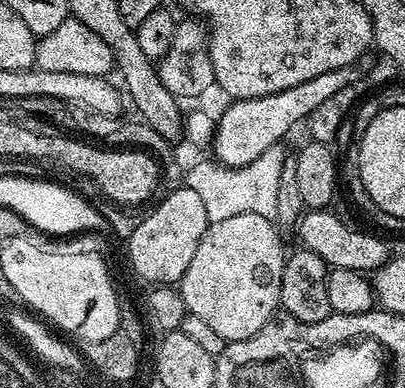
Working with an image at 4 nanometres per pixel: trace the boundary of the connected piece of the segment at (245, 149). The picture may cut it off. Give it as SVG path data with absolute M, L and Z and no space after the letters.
M354 66L339 67L335 71L323 71L323 75L315 75L304 83L299 83L296 87L288 88L285 91L275 92L267 96L252 97L247 100L232 100L229 107L218 116L216 131L213 142L214 156L216 160L228 167L243 167L255 161L263 151L271 146L283 141L283 137L299 122L304 122L316 107L331 99L331 95L336 95L338 91L343 91L343 87L358 84L359 78L356 77Z

